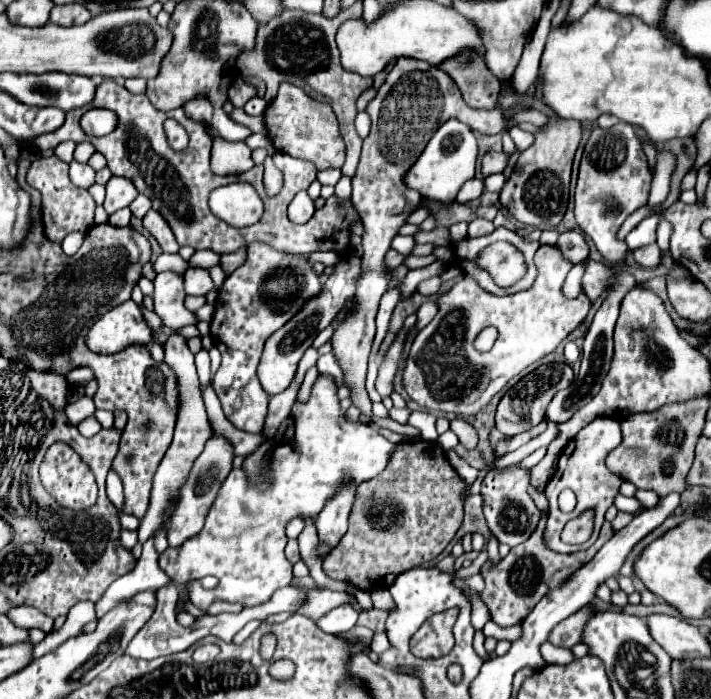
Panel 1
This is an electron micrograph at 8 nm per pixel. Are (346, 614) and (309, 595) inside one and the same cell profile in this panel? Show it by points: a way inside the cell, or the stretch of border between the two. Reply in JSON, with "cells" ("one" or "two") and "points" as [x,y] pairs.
{"cells":"two","points":[[317,623],[323,617],[326,617],[330,610],[351,600]]}

